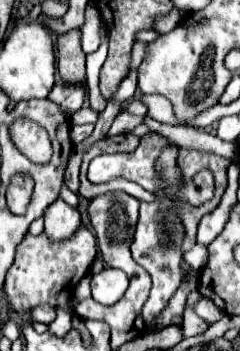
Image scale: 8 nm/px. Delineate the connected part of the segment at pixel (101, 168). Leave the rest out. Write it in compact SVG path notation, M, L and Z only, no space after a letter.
M150 134L146 138L140 138L140 146L134 152L94 158L88 168L88 178L100 184L114 178L124 178L144 186L150 192L160 192L162 176L156 172L156 160L168 144L172 142L162 134Z

